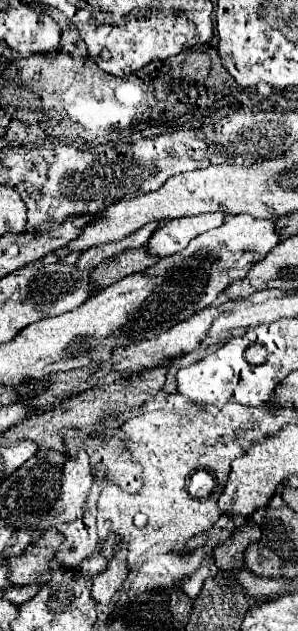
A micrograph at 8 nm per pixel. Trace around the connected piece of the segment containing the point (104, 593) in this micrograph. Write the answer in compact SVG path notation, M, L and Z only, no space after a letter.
M124 551L114 553L106 571L94 579L94 585L92 585L94 601L100 605L108 605L112 601L112 595L122 589L122 583L126 581L128 573L130 569L126 565L126 553Z

